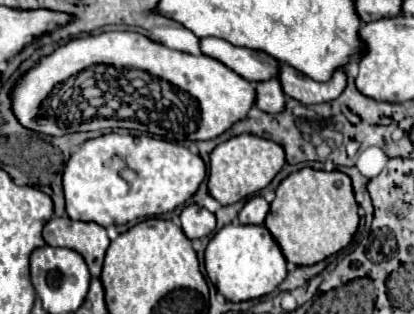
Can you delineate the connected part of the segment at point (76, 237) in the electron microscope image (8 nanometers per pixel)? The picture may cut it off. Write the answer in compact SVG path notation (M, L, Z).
M69 216L51 218L43 228L43 238L49 246L71 248L79 252L93 278L99 278L103 256L109 248L109 236L103 226L95 222L75 222Z

